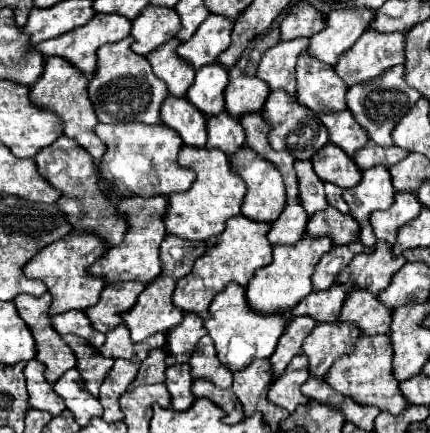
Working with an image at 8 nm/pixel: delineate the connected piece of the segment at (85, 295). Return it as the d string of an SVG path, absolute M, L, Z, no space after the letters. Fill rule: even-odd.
M66 236L64 240L52 242L44 250L40 250L24 266L24 276L42 280L46 284L48 292L52 294L50 316L62 314L68 310L86 310L98 302L100 290L104 288L104 282L100 278L90 276L86 272L86 268L90 264L94 264L102 254L104 254L104 250L102 250L102 242L98 242L98 238L70 238L70 236Z

